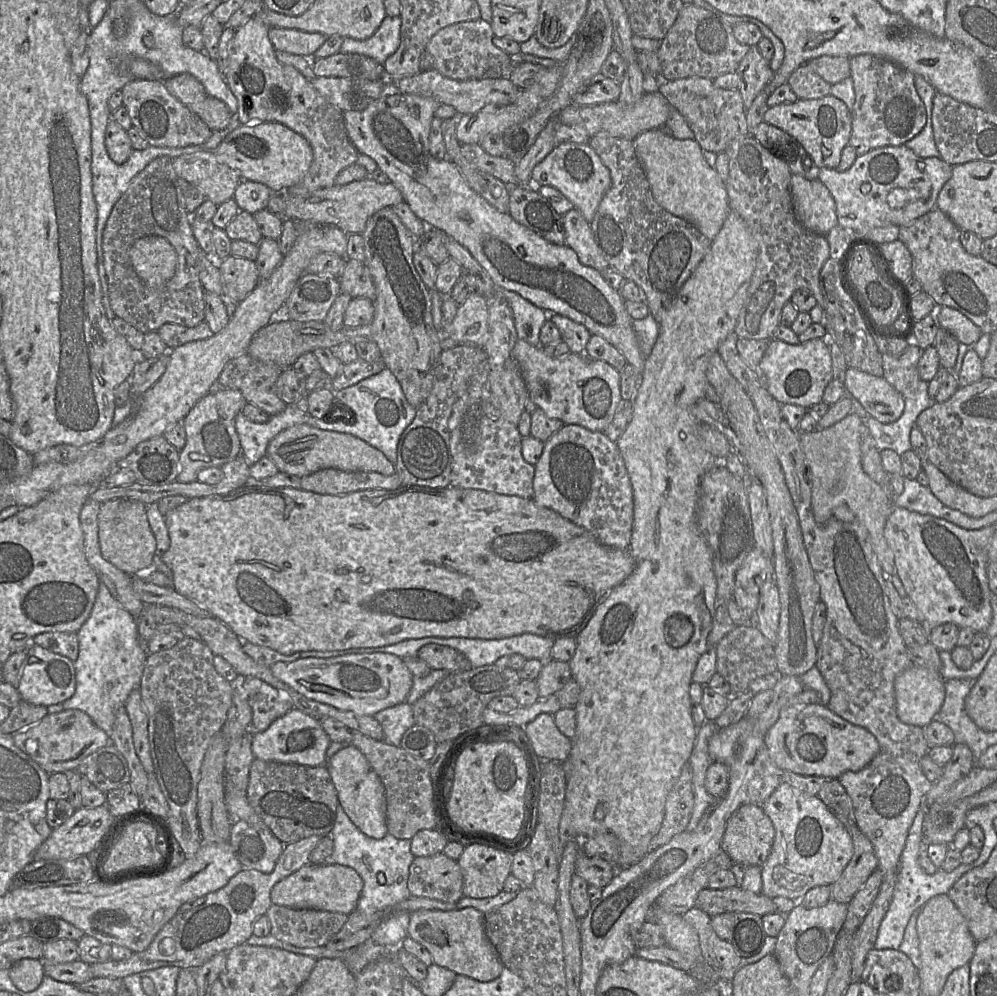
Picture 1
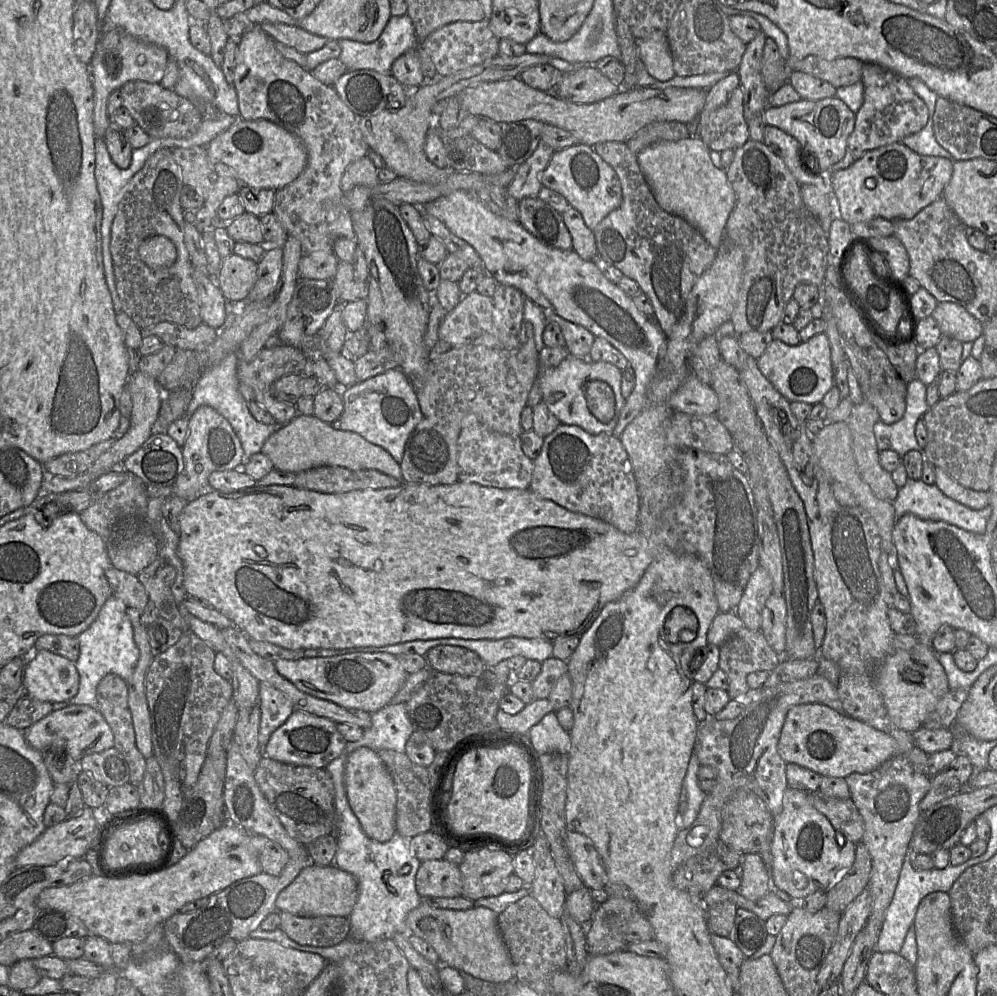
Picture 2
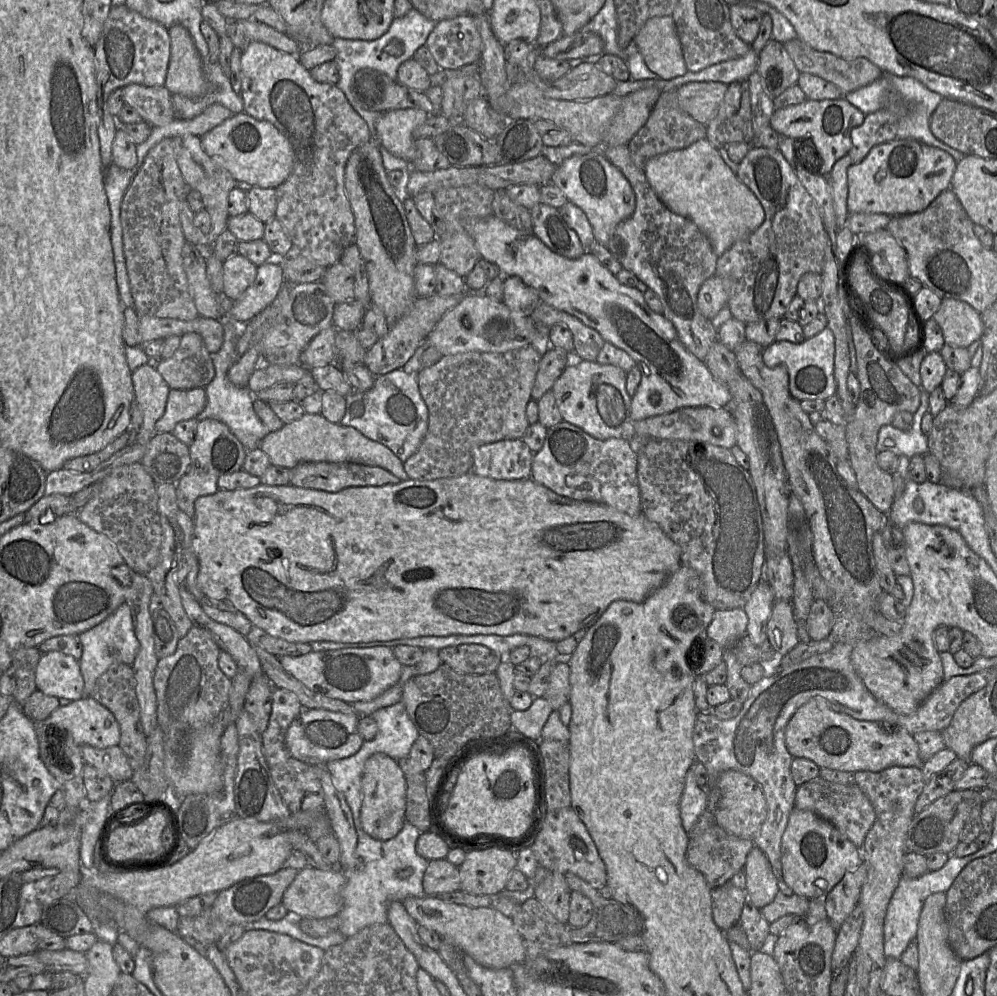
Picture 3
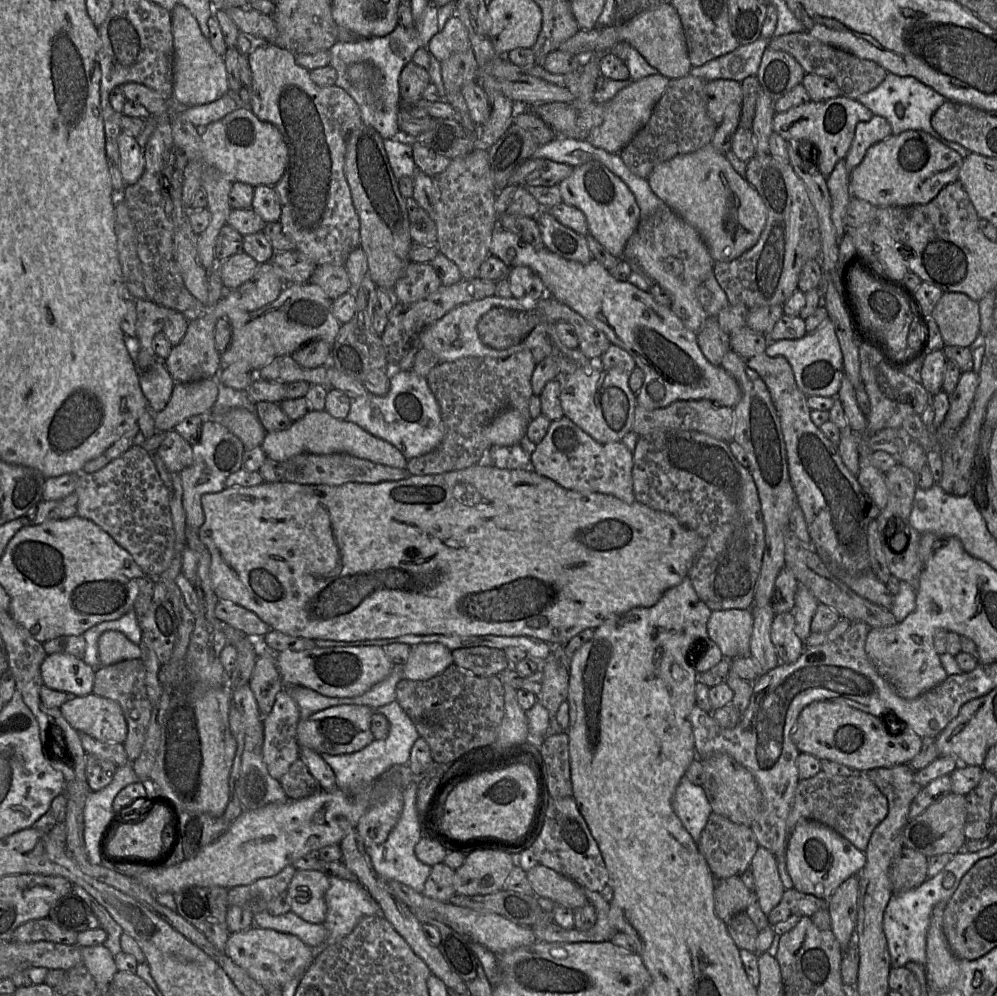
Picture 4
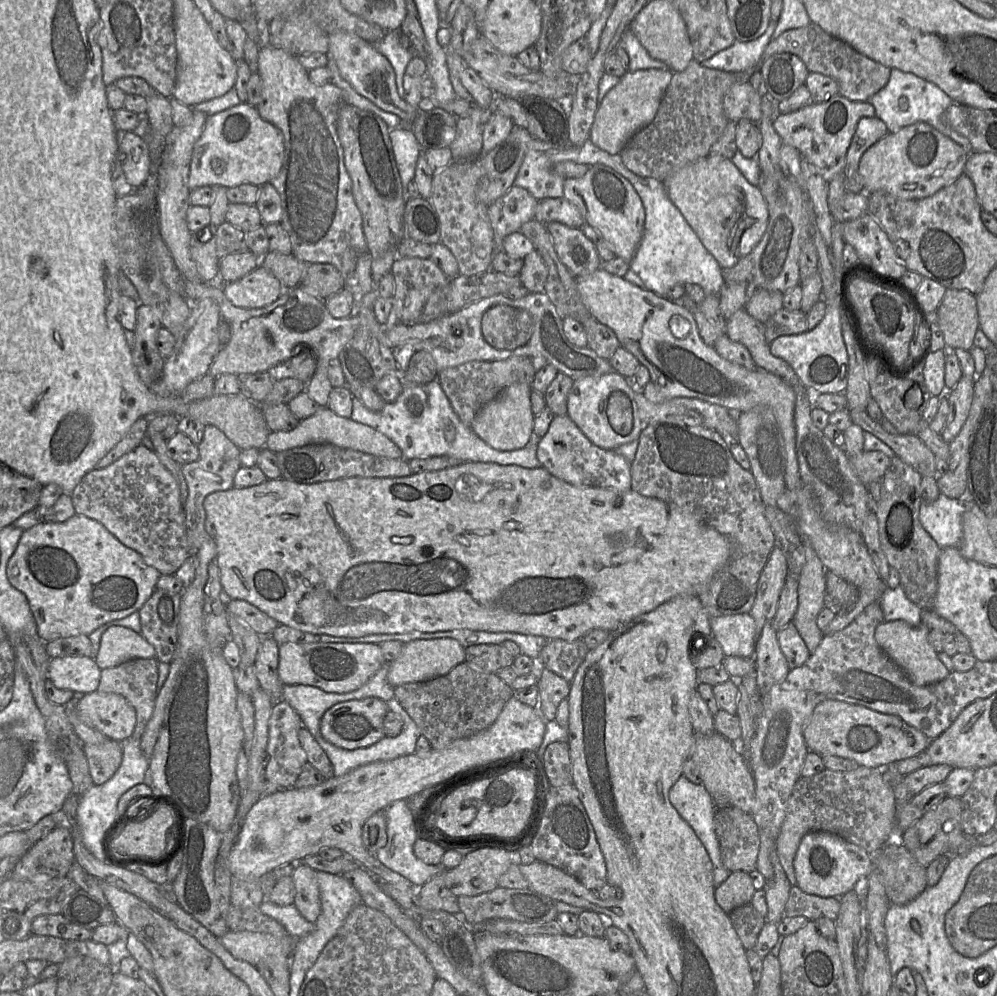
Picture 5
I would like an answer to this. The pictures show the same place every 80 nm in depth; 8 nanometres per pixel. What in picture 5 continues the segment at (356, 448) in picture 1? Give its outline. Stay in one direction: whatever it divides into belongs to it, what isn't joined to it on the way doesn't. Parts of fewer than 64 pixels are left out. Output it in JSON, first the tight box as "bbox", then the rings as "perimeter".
{"bbox":[264,407,402,459],"perimeter":[[[328,407],[320,408],[313,415],[300,420],[299,424],[290,431],[270,431],[264,447],[277,453],[309,444],[332,444],[341,448],[352,449],[377,457],[391,459],[402,458],[401,450],[385,435],[370,426],[358,423],[350,418],[338,416]]]}

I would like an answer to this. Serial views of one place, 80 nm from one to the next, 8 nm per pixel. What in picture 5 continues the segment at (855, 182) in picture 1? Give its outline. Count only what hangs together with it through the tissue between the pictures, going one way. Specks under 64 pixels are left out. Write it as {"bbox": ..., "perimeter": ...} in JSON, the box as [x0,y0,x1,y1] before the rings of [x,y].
{"bbox":[858,122,969,200],"perimeter":[[[924,122],[903,127],[896,133],[888,133],[868,148],[862,155],[858,173],[863,181],[864,191],[870,194],[884,191],[904,200],[922,199],[932,196],[964,173],[969,154],[949,137]]]}

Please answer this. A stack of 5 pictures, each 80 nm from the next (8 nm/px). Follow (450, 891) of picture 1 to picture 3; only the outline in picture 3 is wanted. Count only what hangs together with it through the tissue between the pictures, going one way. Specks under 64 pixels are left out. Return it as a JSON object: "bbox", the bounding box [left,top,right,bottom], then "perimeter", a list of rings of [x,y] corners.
{"bbox":[423,859,460,896],"perimeter":[[[446,859],[430,860],[423,876],[426,896],[438,896],[460,890],[459,867]]]}

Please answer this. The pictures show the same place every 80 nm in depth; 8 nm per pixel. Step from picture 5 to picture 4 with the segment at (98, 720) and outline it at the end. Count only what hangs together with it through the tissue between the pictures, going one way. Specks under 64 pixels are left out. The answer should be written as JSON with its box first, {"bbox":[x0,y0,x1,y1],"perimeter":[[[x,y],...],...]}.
{"bbox":[59,693,127,743],"perimeter":[[[93,693],[70,696],[59,708],[63,717],[79,733],[106,743],[124,743],[127,723],[122,709],[114,700]]]}

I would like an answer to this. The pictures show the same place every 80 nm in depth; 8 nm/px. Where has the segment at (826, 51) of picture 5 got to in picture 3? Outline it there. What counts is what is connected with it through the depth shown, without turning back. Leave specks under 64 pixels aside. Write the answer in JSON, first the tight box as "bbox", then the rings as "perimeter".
{"bbox":[783,38,883,95],"perimeter":[[[799,38],[783,43],[800,73],[818,76],[834,84],[843,95],[870,85],[883,71],[865,58],[846,60],[811,48]]]}

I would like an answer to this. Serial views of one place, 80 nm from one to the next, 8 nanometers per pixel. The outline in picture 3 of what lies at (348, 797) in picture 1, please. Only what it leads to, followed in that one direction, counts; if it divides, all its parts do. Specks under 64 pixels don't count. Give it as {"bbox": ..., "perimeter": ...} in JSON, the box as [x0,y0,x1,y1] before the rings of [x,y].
{"bbox":[362,753,406,841],"perimeter":[[[375,753],[367,759],[362,774],[362,829],[373,839],[388,841],[402,829],[406,809],[406,778],[399,762],[384,753]]]}

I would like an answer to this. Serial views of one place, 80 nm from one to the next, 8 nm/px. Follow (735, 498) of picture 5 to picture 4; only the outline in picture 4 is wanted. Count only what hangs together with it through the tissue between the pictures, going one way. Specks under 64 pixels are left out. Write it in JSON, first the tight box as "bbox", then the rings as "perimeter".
{"bbox":[632,430,766,611],"perimeter":[[[654,430],[638,439],[633,452],[632,478],[637,502],[673,515],[703,539],[704,546],[688,571],[698,597],[711,611],[751,610],[766,545],[765,524],[753,476],[732,454],[729,442],[693,430]]]}

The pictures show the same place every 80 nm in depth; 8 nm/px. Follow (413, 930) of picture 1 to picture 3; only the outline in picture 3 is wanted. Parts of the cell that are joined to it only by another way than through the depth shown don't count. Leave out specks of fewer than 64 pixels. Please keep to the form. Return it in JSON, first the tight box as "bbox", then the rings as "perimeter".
{"bbox":[403,896,526,969],"perimeter":[[[437,896],[407,897],[403,902],[409,915],[419,926],[438,933],[441,939],[451,939],[477,964],[490,969],[505,969],[526,961],[526,948],[511,918],[487,907],[467,907],[449,903]]]}

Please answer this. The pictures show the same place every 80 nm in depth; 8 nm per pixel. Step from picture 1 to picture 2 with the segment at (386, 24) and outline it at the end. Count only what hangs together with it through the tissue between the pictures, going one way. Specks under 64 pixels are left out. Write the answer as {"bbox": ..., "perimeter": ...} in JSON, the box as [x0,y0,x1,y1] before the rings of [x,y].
{"bbox":[338,13,420,75],"perimeter":[[[407,13],[403,16],[391,16],[383,32],[374,42],[362,43],[348,39],[341,39],[338,42],[341,47],[338,59],[345,65],[347,72],[369,69],[384,75],[391,74],[392,64],[399,56],[420,44],[412,19]]]}

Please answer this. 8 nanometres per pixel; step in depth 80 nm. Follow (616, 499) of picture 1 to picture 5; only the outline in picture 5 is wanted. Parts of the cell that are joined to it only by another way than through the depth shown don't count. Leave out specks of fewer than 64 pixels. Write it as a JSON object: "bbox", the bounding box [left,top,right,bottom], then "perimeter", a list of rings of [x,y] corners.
{"bbox":[537,415,631,492],"perimeter":[[[568,415],[554,417],[538,444],[537,459],[550,474],[577,487],[613,489],[618,492],[631,490],[631,464],[614,450],[594,445]]]}

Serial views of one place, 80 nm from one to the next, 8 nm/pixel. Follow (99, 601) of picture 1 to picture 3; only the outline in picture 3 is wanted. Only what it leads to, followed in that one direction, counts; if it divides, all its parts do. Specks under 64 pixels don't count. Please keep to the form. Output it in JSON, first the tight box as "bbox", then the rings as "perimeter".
{"bbox":[78,604,139,696],"perimeter":[[[121,604],[105,620],[78,635],[82,644],[79,659],[80,671],[84,680],[83,696],[91,696],[97,679],[111,666],[117,664],[133,665],[139,648],[129,606]]]}

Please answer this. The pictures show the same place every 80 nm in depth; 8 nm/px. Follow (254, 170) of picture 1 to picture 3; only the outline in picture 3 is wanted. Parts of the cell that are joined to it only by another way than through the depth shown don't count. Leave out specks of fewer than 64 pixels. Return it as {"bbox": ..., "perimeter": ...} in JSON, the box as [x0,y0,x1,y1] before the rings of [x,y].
{"bbox":[201,112,293,189],"perimeter":[[[245,112],[232,114],[220,125],[203,135],[201,141],[209,157],[228,170],[238,184],[275,189],[291,174],[293,151],[288,139],[272,123],[255,119]]]}

